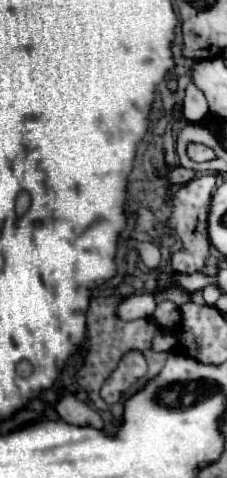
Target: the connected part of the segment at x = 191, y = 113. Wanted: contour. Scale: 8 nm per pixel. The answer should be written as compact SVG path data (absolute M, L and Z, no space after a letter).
M189 82L187 94L183 100L183 116L191 122L199 122L207 112L209 112L209 106L203 92L193 82Z

